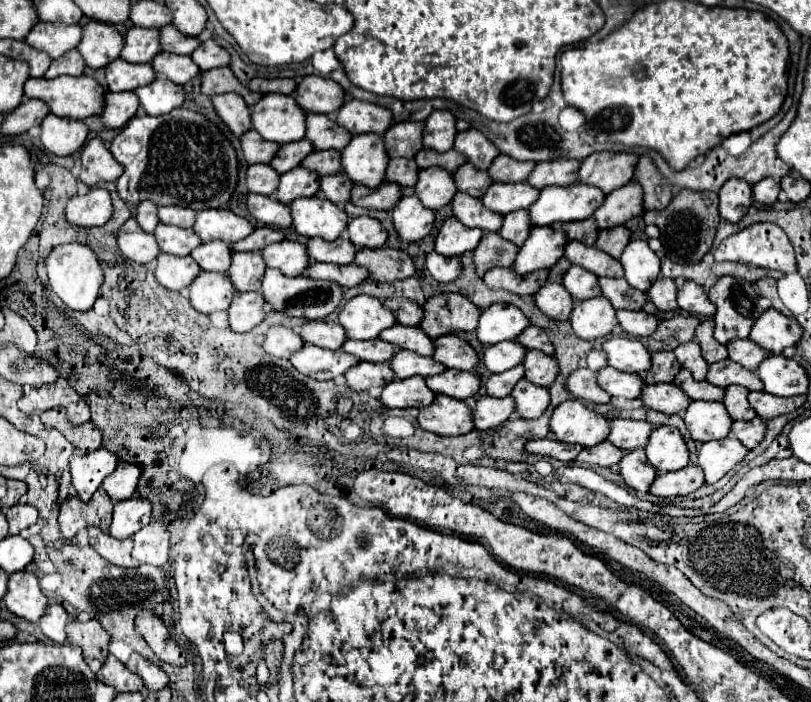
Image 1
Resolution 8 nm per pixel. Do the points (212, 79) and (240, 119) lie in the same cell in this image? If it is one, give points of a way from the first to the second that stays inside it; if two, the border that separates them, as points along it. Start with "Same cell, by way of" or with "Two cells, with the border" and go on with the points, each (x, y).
Two cells, with the border (211, 97), (216, 96), (217, 94), (222, 94)

